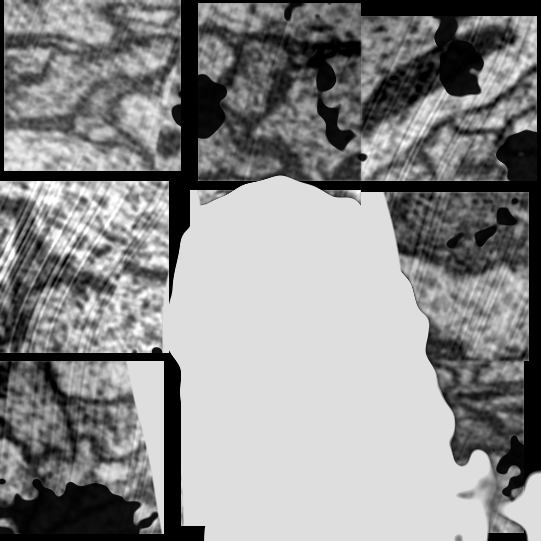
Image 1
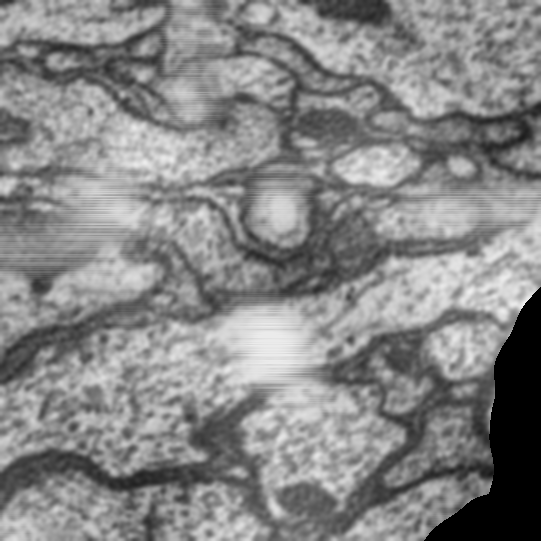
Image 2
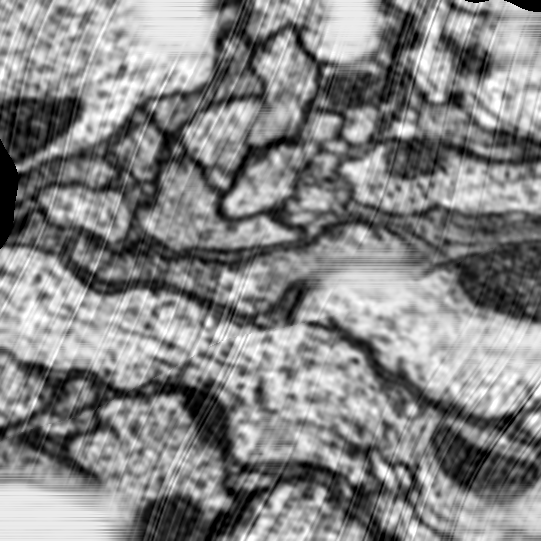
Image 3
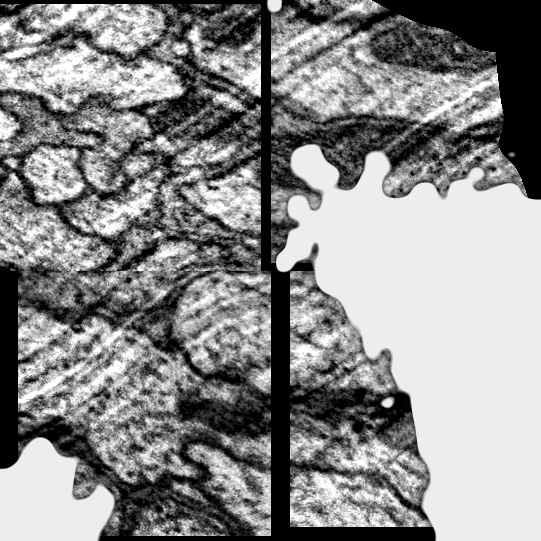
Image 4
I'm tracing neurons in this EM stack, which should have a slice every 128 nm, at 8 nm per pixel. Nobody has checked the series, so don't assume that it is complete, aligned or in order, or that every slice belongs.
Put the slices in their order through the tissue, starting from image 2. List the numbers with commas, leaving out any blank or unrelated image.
2, 1, 3, 4

